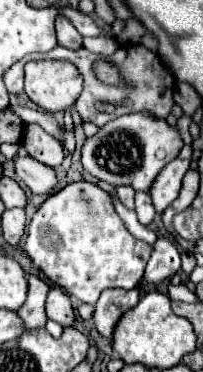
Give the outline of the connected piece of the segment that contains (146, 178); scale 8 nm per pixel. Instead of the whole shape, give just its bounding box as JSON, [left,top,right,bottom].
[82,111,184,191]

